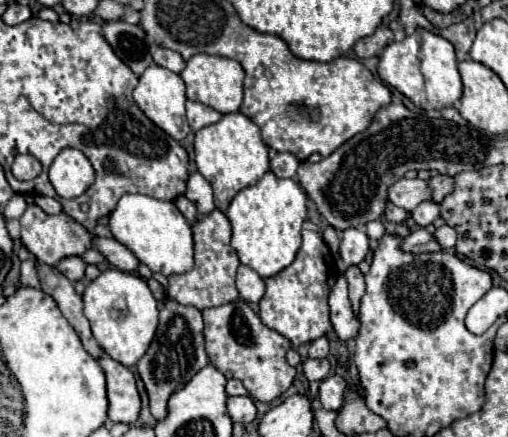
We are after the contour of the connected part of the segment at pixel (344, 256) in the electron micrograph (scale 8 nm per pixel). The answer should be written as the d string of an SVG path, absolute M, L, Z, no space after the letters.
M348 228L342 232L338 262L362 262L368 256L368 252L368 236L362 230Z

